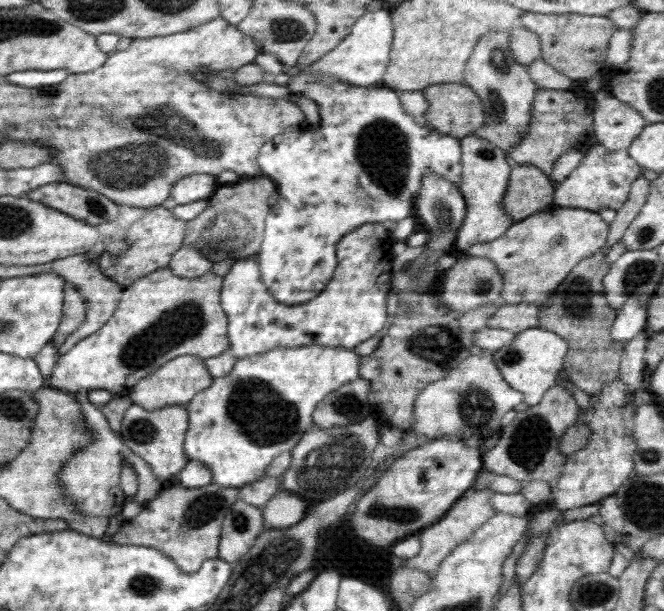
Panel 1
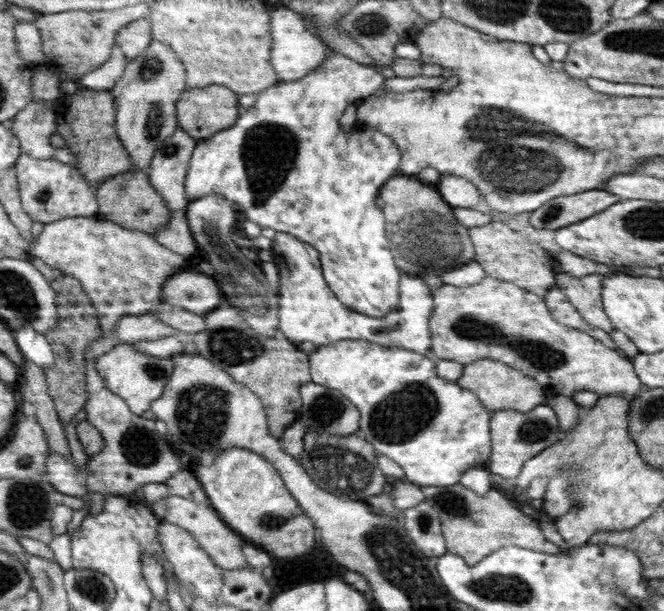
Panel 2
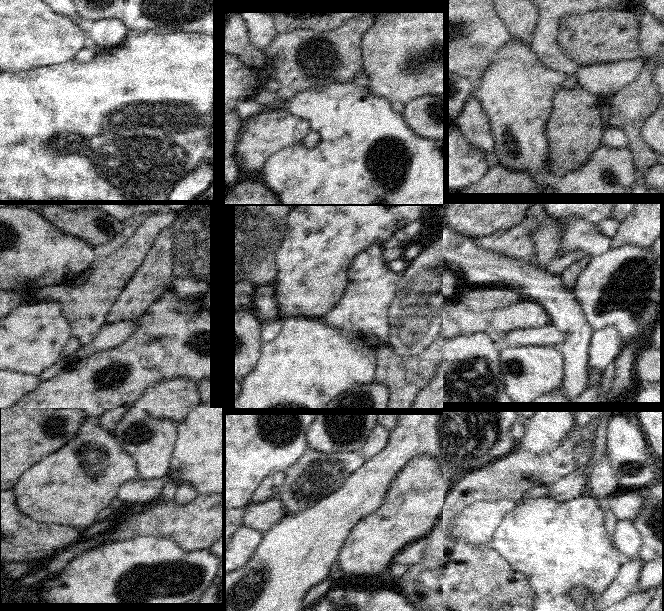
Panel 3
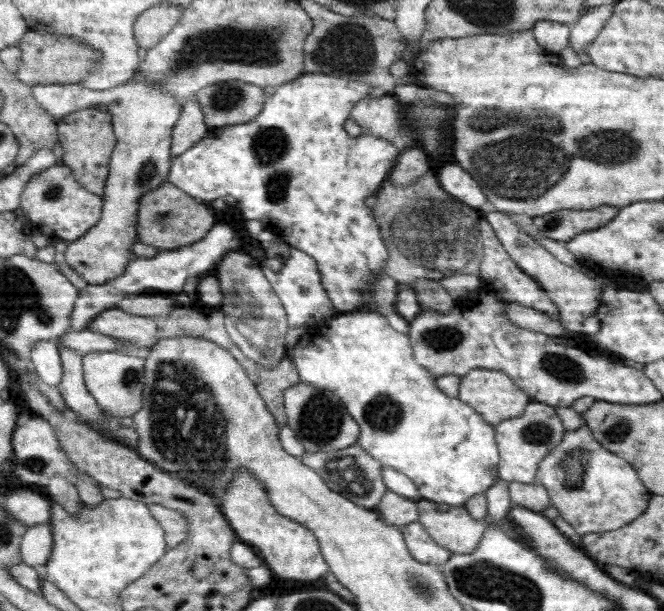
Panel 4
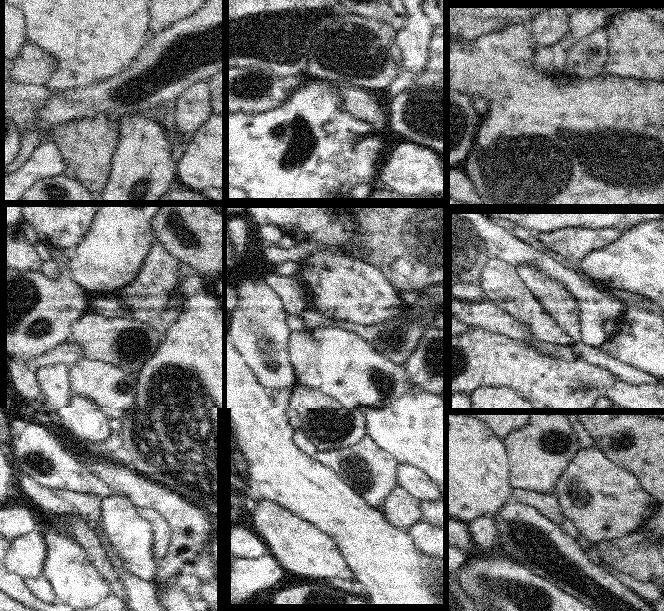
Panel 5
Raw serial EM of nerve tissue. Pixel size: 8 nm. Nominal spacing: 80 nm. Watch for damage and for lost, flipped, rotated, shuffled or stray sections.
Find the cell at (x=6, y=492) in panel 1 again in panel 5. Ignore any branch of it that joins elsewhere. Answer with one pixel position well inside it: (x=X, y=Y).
(x=606, y=501)

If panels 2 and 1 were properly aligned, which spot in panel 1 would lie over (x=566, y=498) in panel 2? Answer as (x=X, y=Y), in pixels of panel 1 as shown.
(x=99, y=494)

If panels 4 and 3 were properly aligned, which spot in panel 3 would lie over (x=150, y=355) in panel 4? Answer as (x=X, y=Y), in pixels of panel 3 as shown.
(x=500, y=348)

